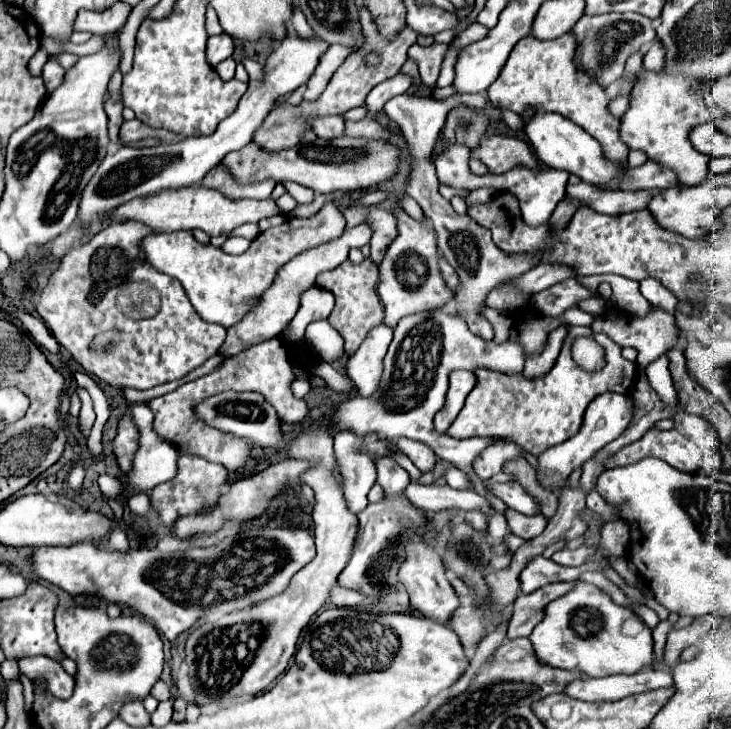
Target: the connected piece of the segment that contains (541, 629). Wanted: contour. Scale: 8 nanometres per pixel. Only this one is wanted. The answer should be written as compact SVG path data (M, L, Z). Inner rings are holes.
M576 580L576 586L568 594L546 606L546 614L530 634L530 640L544 664L580 670L590 678L634 674L652 664L652 630L634 610L614 604L606 592L582 580ZM628 624L634 628L628 628Z

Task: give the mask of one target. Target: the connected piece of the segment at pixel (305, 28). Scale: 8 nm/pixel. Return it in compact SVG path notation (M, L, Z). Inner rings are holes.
M295 3L294 10L291 18L291 24L298 33L298 35L302 38L311 38L314 36L314 31L310 28L306 17L300 10L299 6Z

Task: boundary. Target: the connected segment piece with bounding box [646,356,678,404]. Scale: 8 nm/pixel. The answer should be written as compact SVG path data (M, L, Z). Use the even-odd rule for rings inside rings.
M660 356L656 358L656 362L650 362L646 366L646 374L648 380L652 384L652 388L660 394L660 398L664 400L664 404L676 404L676 388L672 386L672 378L670 378L670 370L668 370L668 358Z

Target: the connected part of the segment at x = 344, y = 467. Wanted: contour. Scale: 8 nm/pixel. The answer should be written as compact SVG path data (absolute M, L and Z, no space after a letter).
M340 432L334 436L334 452L344 478L344 498L348 510L354 514L368 506L368 492L376 483L377 472L373 460L360 452L364 440L352 432Z

